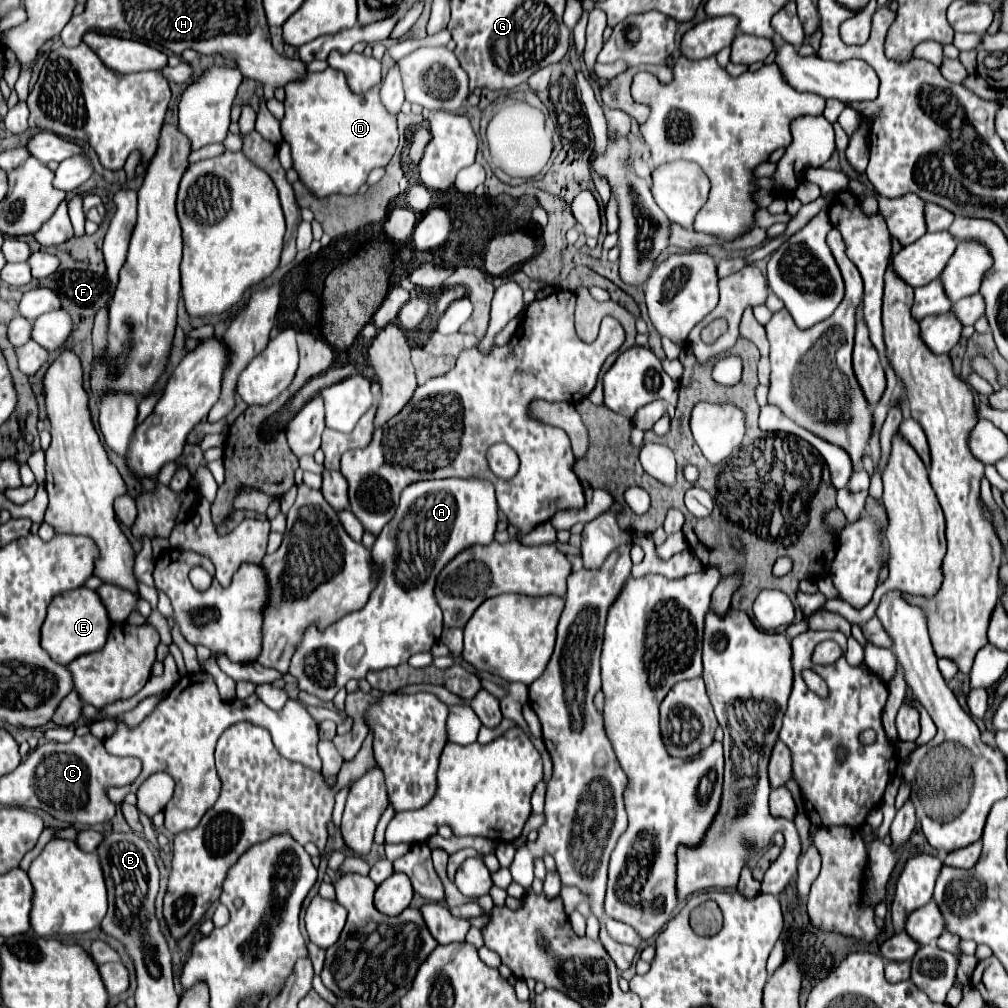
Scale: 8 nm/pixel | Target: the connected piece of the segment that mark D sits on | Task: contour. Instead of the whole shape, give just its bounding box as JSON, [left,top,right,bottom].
[281,67,397,199]

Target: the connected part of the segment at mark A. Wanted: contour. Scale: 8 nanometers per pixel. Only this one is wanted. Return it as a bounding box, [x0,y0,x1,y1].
[289,479,497,701]

